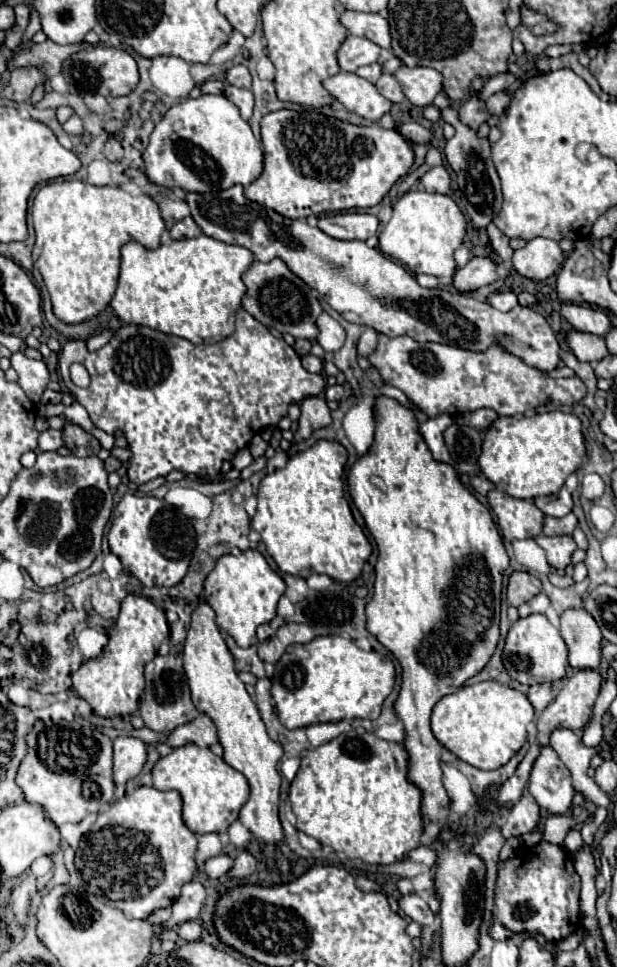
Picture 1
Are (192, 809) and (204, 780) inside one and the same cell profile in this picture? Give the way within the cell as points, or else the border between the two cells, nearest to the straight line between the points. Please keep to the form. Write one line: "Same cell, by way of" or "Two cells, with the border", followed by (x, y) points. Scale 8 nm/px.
Same cell, by way of (200, 793)

